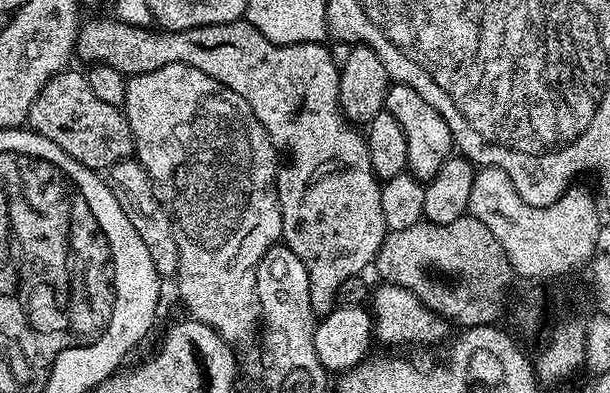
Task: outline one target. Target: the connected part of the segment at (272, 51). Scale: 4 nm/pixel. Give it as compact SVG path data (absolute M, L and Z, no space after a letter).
M116 18L110 20L89 20L86 19L81 25L80 31L77 33L77 45L75 52L78 57L89 60L90 65L106 64L114 67L126 78L131 76L142 76L151 70L159 70L168 64L186 64L187 66L195 66L195 70L203 70L203 74L207 74L211 78L215 78L215 82L219 82L223 86L227 86L231 90L235 90L235 94L239 94L239 98L243 98L243 102L247 102L247 106L251 106L251 110L255 110L255 118L259 118L259 122L263 122L263 126L267 130L267 134L271 138L271 142L277 147L278 153L283 157L277 170L277 201L279 202L279 210L281 211L281 240L295 254L295 258L299 258L299 262L303 262L303 266L307 266L307 278L309 279L309 289L311 290L311 310L320 318L326 316L330 310L337 304L337 291L339 286L343 286L343 282L347 282L347 278L352 276L360 276L366 270L365 267L372 265L377 257L377 251L381 249L387 235L385 219L383 218L383 198L381 197L382 181L378 180L377 175L373 173L371 166L371 158L367 150L367 142L364 135L349 120L346 119L340 106L340 74L341 69L338 61L333 61L333 56L324 47L324 43L316 44L276 44L268 40L264 34L257 28L256 23L250 22L248 19L242 18L235 22L227 22L226 24L216 24L215 26L195 26L191 30L179 30L178 32L166 32L164 30L154 30L149 26L139 24L125 24Z

